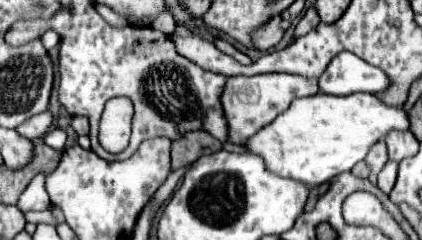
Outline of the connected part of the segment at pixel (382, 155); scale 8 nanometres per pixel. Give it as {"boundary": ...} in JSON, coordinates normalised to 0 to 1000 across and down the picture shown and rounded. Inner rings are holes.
{"boundary":[[[898,588],[898,604],[889,604],[889,621],[879,621],[879,638],[865,654],[865,679],[879,713],[879,738],[893,738],[898,713],[912,696],[917,679],[917,621],[912,621],[912,588]]]}

